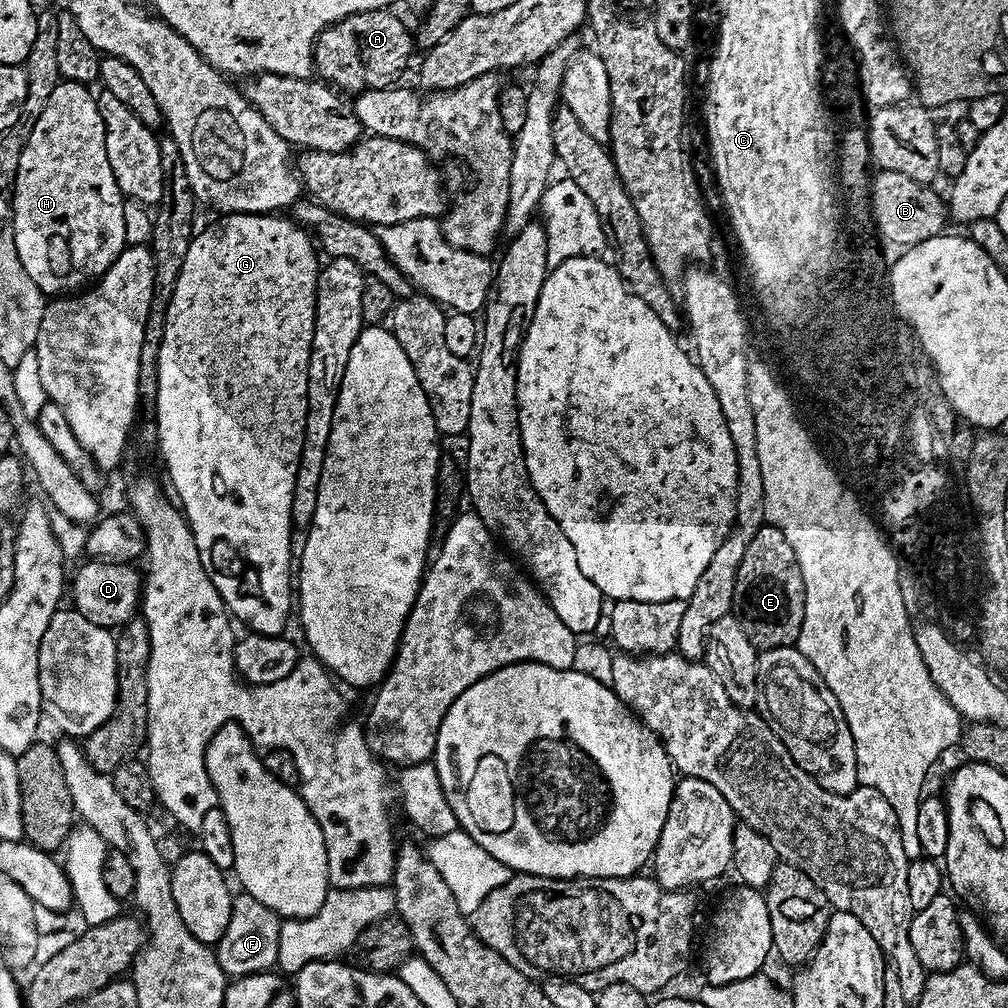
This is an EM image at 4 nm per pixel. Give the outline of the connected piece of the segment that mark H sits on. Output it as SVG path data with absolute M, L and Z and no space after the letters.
M71 82L57 83L56 88L46 97L48 104L44 108L44 113L40 116L40 121L36 124L36 129L32 132L32 148L30 144L30 155L26 160L26 167L22 172L22 179L15 190L15 200L13 202L13 230L16 232L18 254L30 272L30 277L47 294L68 294L73 290L80 290L85 287L84 280L91 281L99 278L111 268L112 264L123 254L128 244L128 217L126 215L126 197L120 191L116 175L110 164L110 158L106 152L106 130L104 129L104 114L98 100L91 96L89 89L83 84Z

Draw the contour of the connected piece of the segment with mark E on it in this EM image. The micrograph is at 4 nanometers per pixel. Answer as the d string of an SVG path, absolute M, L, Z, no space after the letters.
M765 523L748 539L736 579L738 619L746 638L757 650L790 648L796 643L806 614L802 570L786 534L775 524Z

